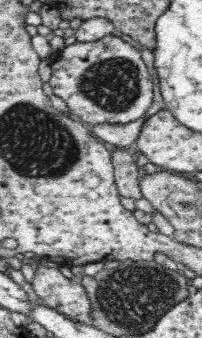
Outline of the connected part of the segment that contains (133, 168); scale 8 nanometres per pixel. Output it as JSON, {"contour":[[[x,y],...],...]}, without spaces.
{"contour":[[[117,148],[111,153],[112,164],[114,165],[114,183],[120,196],[128,198],[141,198],[138,178],[141,178],[142,171],[132,155]]]}

